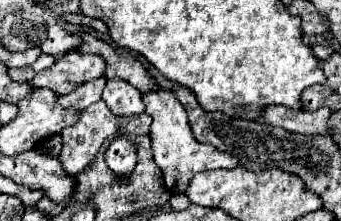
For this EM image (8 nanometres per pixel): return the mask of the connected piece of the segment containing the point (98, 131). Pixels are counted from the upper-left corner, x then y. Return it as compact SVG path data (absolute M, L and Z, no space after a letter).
M98 100L94 104L90 104L88 108L84 108L78 116L78 122L64 128L60 134L62 134L62 152L58 156L58 160L62 162L64 170L72 176L80 174L82 170L86 170L88 166L92 166L100 146L104 144L106 138L112 138L112 136L126 136L126 138L132 138L132 136L142 136L142 134L148 134L150 132L150 122L152 118L148 114L136 114L136 116L116 116L112 114L110 108L106 108L106 102L104 100Z

